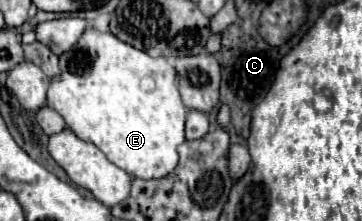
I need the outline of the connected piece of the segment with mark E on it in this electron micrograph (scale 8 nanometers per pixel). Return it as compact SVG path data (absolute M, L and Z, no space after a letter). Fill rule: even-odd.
M86 28L84 34L80 36L78 44L76 44L72 50L60 54L60 76L56 76L56 78L50 80L48 106L50 106L52 110L56 110L56 112L64 118L66 126L68 126L78 138L96 144L96 146L108 156L110 162L114 162L118 168L126 170L132 178L144 178L144 180L162 178L164 174L170 174L170 172L176 168L176 162L178 162L178 152L176 152L176 148L186 140L186 138L184 138L184 122L186 122L188 108L182 104L178 86L176 86L176 70L174 70L172 62L170 62L168 58L164 58L164 56L156 56L156 58L154 58L154 56L148 56L146 52L142 52L142 50L138 50L138 48L122 42L120 38L116 38L112 32L100 32L98 28Z

